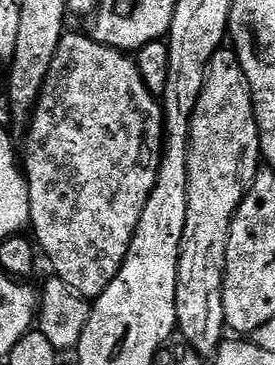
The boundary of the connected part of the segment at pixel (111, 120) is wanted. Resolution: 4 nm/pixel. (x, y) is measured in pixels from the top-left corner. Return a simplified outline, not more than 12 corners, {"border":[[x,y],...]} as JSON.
{"border":[[66,33],[22,147],[55,278],[94,301],[164,149],[135,58]]}

